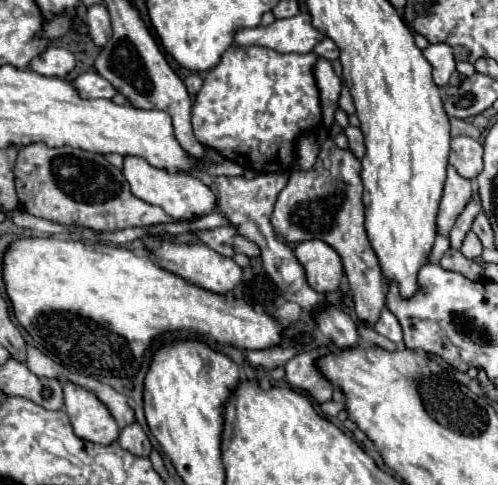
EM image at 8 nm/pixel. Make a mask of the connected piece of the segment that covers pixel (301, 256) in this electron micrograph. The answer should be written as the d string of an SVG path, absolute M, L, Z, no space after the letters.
M308 240L296 246L296 256L306 270L308 284L320 292L336 292L344 280L344 268L338 252L322 240Z

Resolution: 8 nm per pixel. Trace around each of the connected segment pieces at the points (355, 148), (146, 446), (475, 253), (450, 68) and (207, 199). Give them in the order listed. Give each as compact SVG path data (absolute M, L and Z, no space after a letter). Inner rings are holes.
M346 126L346 128L344 128L344 134L346 134L348 140L350 140L350 152L360 160L360 158L364 156L364 136L362 136L360 128L356 128L356 126Z
M132 422L128 424L126 428L120 430L120 436L118 436L118 444L122 448L126 448L128 452L132 454L140 454L140 456L148 456L150 454L150 440L146 436L146 432L142 430L142 426L138 422Z
M468 232L468 234L466 234L460 252L462 252L466 258L472 258L472 260L474 260L474 258L480 258L480 254L482 254L482 244L480 244L478 236L474 236L474 232Z
M430 44L424 48L424 58L432 66L432 78L436 86L446 86L450 74L456 70L452 48L448 44Z
M124 156L124 168L122 174L126 176L130 190L136 198L160 206L166 210L166 214L174 216L176 220L192 220L192 218L200 218L202 214L210 212L214 208L214 192L210 192L210 188L200 182L198 178L186 174L186 172L168 172L164 168L154 168L150 166L144 158L138 156Z

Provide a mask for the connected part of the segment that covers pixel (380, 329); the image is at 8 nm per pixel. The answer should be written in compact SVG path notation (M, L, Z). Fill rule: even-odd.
M382 308L380 312L380 318L378 322L374 324L374 330L386 338L390 338L392 342L396 344L402 344L402 328L400 328L400 322L398 318L388 310L388 308Z

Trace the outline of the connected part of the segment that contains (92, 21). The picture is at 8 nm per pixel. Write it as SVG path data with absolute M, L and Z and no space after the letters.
M98 4L98 6L92 6L88 8L88 14L86 14L86 26L88 26L88 34L92 38L92 42L102 48L110 36L112 36L112 26L110 26L110 14L106 10L106 6Z

